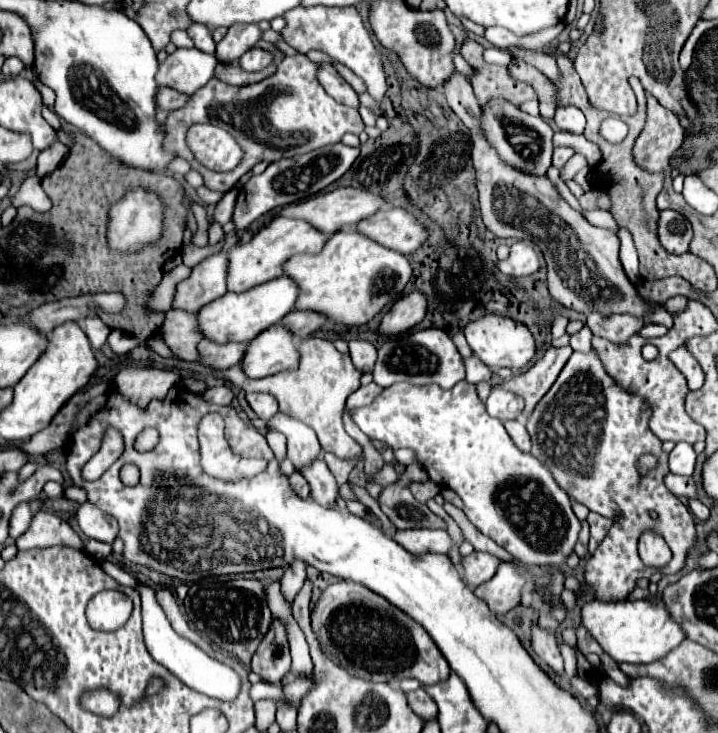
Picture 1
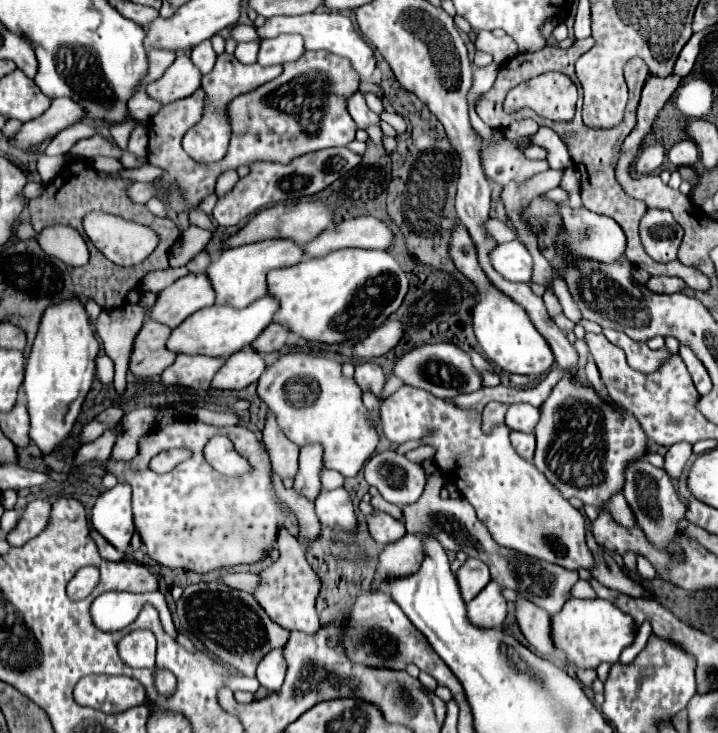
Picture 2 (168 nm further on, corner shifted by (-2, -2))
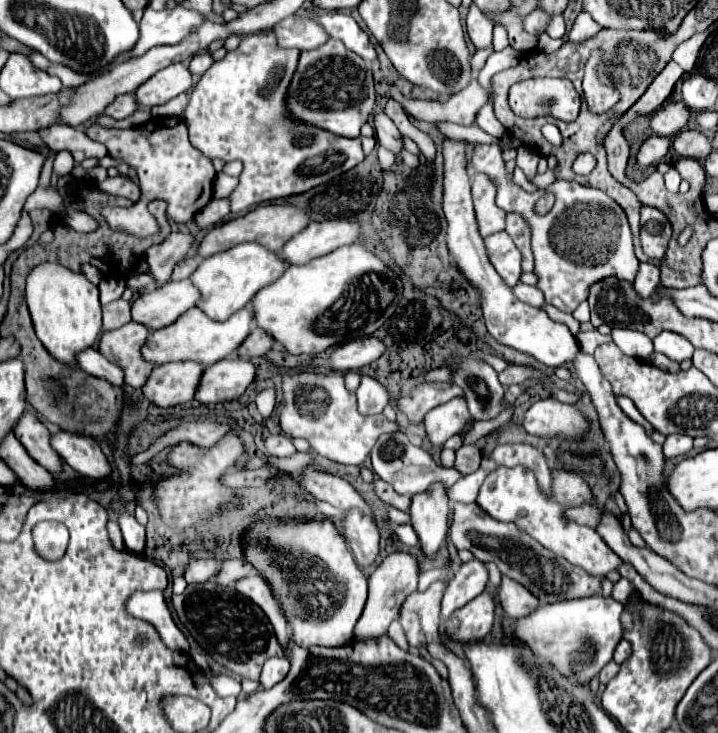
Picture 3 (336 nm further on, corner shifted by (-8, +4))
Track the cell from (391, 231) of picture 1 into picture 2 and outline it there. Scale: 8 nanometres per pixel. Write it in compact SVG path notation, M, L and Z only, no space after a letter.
M358 216L324 230L316 240L304 244L304 252L310 258L320 258L332 250L348 248L348 246L388 250L392 240L394 240L394 232L384 220L376 216Z

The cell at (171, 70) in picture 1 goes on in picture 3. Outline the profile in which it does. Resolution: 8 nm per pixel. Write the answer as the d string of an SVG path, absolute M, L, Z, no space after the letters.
M172 64L160 72L156 72L152 78L148 78L134 96L138 98L140 108L152 108L166 104L168 100L176 98L182 92L188 92L192 88L192 74L184 64Z

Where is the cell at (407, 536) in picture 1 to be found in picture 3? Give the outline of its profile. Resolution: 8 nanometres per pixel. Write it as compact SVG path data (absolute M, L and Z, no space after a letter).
M394 552L384 558L384 562L368 578L368 602L354 628L354 638L380 638L388 632L392 620L398 618L402 602L406 596L416 592L418 586L418 562L406 552Z

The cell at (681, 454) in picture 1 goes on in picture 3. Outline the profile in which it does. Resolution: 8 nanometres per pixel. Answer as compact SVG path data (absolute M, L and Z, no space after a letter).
M670 434L670 436L666 436L666 442L664 442L664 456L666 458L684 456L690 448L692 448L692 438L690 436L686 436L686 434Z

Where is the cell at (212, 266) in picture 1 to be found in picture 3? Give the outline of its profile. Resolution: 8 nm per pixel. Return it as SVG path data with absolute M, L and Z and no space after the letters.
M190 280L166 282L166 286L146 290L132 302L132 320L152 330L170 326L198 300L198 288Z

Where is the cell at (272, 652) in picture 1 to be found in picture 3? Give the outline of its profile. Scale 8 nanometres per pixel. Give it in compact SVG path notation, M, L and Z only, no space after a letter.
M270 658L270 660L266 660L266 664L262 668L262 676L260 676L260 686L262 688L272 688L282 678L286 678L288 670L290 670L288 658Z

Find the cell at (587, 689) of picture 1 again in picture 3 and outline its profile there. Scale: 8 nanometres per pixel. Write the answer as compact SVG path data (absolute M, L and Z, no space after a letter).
M620 580L618 584L614 584L614 590L612 590L612 598L616 598L618 602L622 602L622 604L626 604L628 602L628 596L634 592L636 588L628 582L628 580Z

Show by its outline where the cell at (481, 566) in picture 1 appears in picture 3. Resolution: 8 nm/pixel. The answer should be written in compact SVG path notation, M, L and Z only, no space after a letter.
M474 558L472 562L462 564L446 588L440 616L448 618L454 610L466 606L470 600L474 600L478 594L484 592L486 584L488 584L488 572L480 560Z

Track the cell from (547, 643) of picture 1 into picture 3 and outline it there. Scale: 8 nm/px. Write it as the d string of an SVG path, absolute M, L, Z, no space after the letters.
M502 576L502 582L498 586L498 600L504 614L510 618L528 616L532 610L538 608L538 598L534 598L522 584L506 576Z

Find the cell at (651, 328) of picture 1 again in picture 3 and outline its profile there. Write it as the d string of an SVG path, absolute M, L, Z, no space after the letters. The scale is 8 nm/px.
M662 332L654 338L654 352L660 352L664 356L668 356L670 360L682 362L682 360L690 360L694 354L694 346L682 338L680 334L674 332Z

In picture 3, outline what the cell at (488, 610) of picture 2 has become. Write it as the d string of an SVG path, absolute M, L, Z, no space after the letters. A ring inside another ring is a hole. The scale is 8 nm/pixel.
M482 592L478 598L470 600L464 608L456 610L446 622L446 636L458 644L476 642L490 634L494 624L494 600L488 592ZM452 618L460 624L454 628Z

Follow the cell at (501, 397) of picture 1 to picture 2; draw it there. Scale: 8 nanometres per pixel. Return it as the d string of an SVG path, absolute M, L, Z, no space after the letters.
M518 402L508 406L506 412L506 426L512 430L520 430L520 432L532 432L536 422L538 422L538 408L526 404L526 402Z

